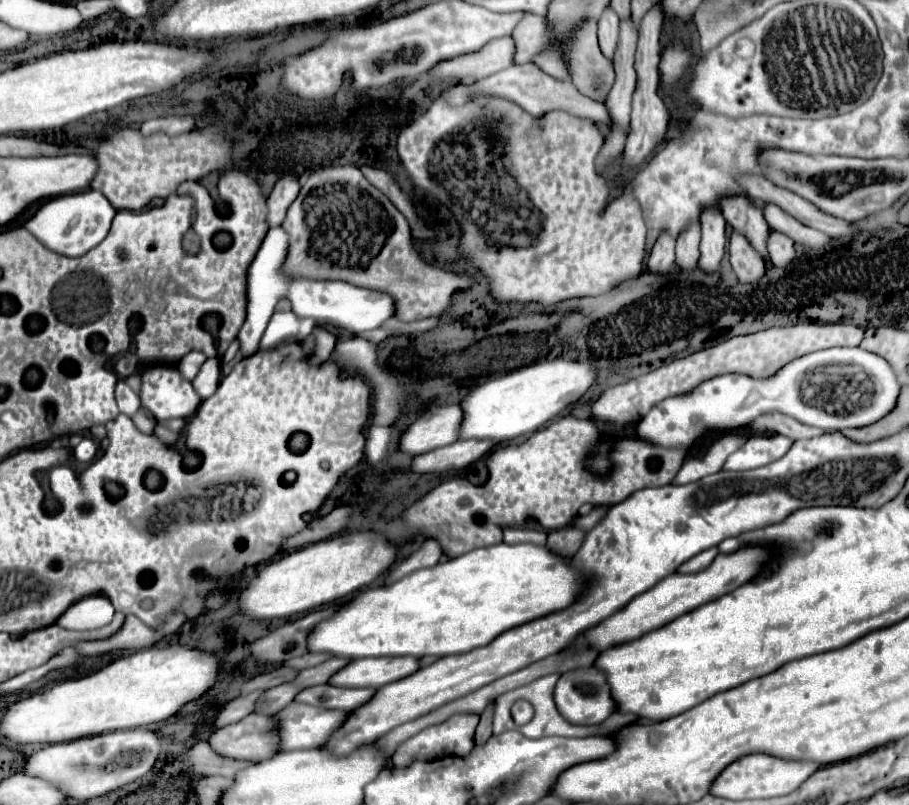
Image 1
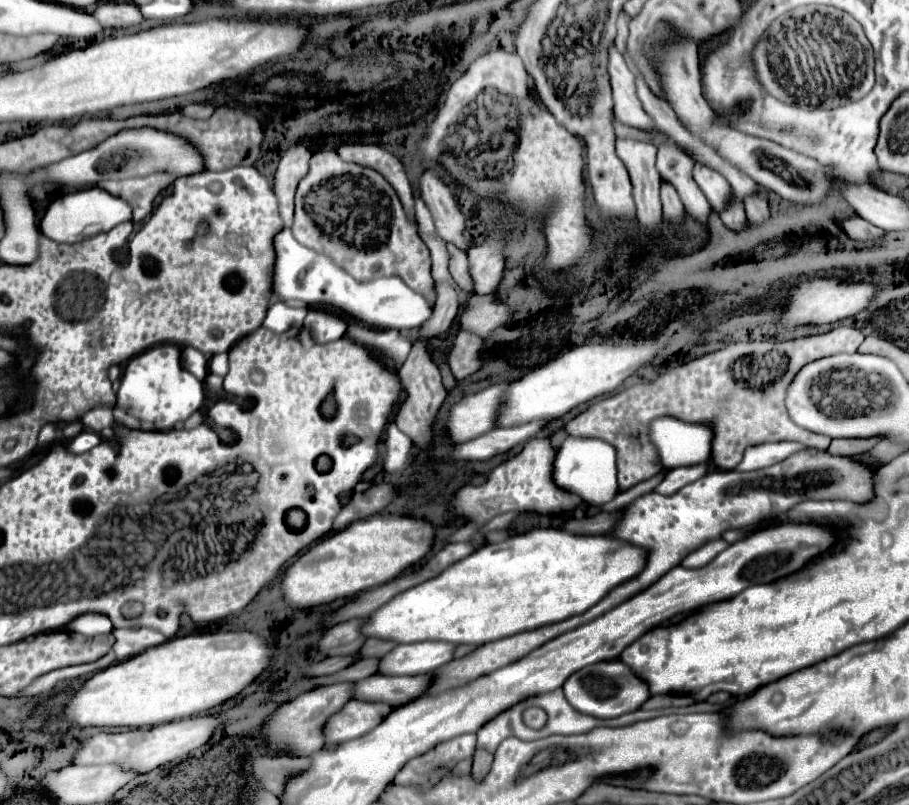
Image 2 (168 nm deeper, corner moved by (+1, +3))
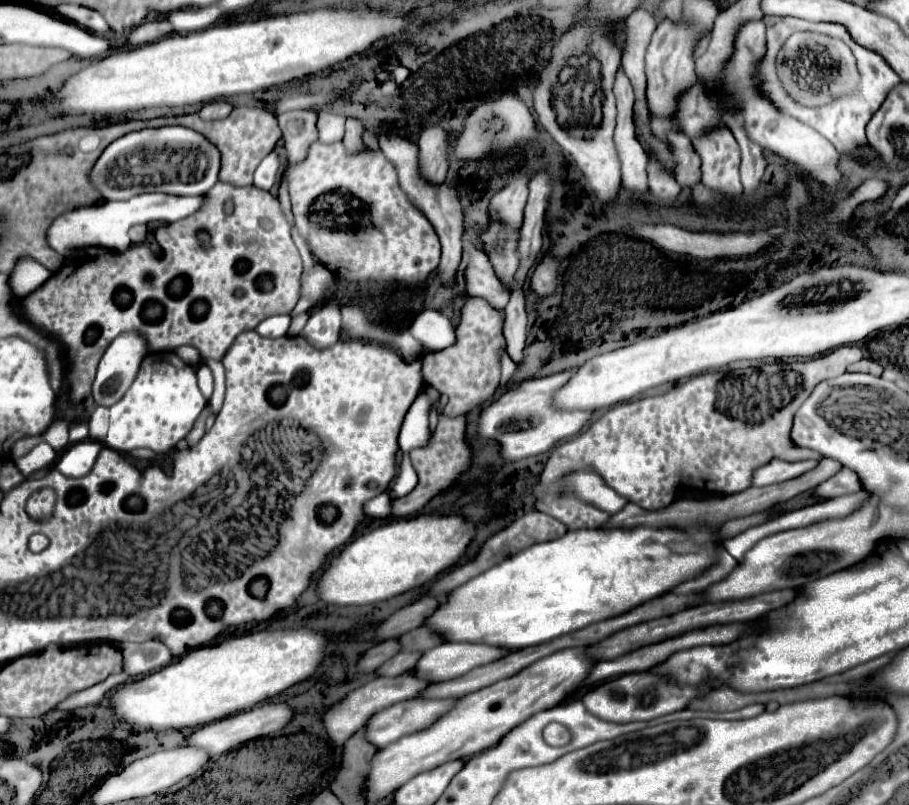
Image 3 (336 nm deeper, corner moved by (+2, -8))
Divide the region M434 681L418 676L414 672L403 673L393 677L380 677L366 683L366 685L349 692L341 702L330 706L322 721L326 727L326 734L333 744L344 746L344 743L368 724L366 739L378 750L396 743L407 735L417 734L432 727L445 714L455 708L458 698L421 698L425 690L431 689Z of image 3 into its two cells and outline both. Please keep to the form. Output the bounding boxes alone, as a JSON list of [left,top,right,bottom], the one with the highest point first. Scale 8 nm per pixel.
[[322,672,434,746],[366,698,458,750]]

